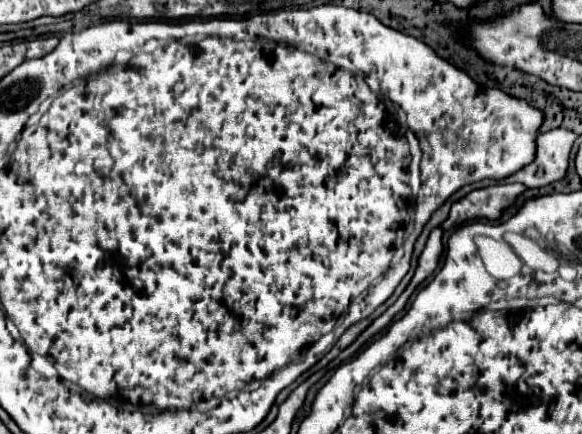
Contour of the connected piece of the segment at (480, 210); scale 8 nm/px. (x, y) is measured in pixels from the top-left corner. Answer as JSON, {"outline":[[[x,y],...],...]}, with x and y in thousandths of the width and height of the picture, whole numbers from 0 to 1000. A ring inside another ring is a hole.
{"outline":[[[845,426],[835,435],[808,440],[801,454],[784,463],[773,482],[773,500],[759,514],[759,528],[777,528],[808,505],[842,505],[852,509],[863,491],[887,468],[887,459],[904,440],[900,426]]]}

